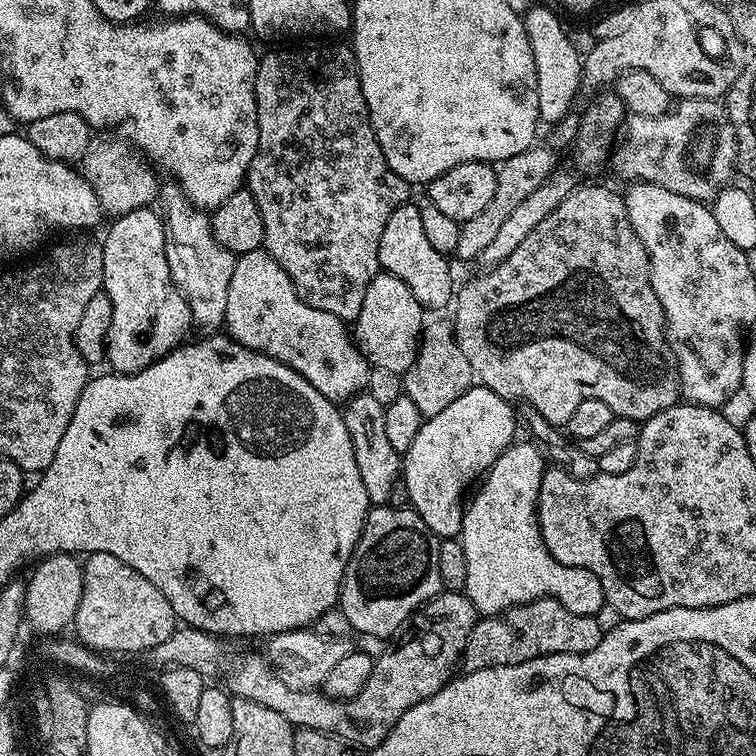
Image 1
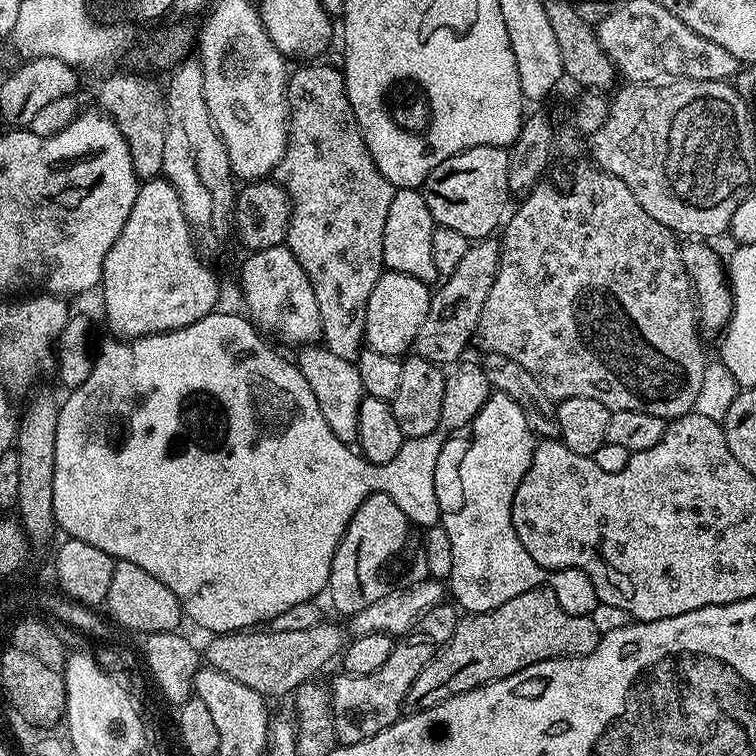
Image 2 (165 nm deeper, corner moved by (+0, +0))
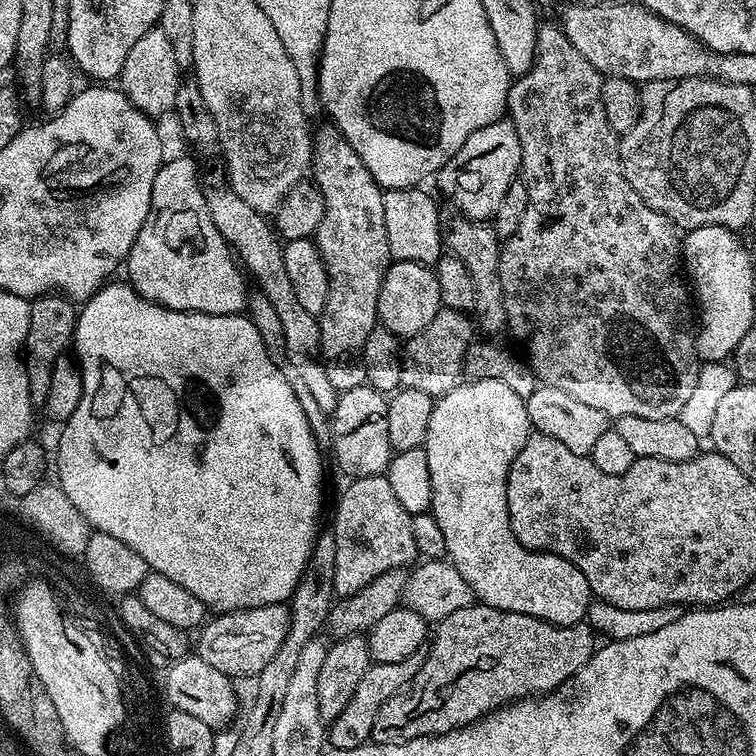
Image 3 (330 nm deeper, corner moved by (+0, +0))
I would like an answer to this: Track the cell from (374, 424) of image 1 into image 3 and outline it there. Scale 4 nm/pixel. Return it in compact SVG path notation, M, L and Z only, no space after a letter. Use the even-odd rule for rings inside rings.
M205 171L200 177L200 188L204 191L206 210L210 210L210 218L218 234L222 234L228 247L246 269L247 275L251 279L252 276L256 279L255 287L264 292L266 298L274 304L286 338L285 350L288 361L298 370L298 375L306 381L306 387L310 389L310 394L318 402L318 406L324 412L332 413L336 408L338 394L330 378L326 378L324 365L317 359L320 354L320 322L317 317L302 310L302 302L298 302L298 294L294 294L290 274L286 274L284 244L275 227L265 213L254 210L254 206L246 206L246 202L242 202L242 198L234 194L232 183L223 171L208 173Z

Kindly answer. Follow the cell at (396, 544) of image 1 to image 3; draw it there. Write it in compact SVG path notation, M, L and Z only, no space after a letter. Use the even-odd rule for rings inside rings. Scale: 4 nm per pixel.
M387 475L358 478L349 485L336 504L336 517L330 524L336 543L335 595L340 598L360 592L362 586L374 582L374 578L378 578L378 574L386 574L386 570L407 569L418 556L410 526L413 513L408 512L402 502L398 502Z

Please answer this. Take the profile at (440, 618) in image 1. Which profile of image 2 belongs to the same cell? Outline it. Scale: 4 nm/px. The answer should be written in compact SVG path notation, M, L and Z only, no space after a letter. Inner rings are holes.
M441 602L422 618L418 618L415 628L399 637L390 650L390 658L374 670L374 674L352 676L341 671L340 676L330 680L332 708L338 717L338 740L341 745L357 744L366 738L374 738L382 730L399 720L402 715L404 699L414 686L414 678L422 674L424 667L436 657L436 653L450 642L458 623L458 608L455 603Z

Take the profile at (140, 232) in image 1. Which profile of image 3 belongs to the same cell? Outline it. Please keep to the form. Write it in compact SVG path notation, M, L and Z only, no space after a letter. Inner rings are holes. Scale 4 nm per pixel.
M188 156L165 159L164 165L154 178L154 190L150 194L150 210L138 238L130 250L126 261L127 283L144 300L161 304L164 308L179 312L201 312L203 316L235 316L245 311L250 288L244 285L245 273L238 263L228 243L218 234L206 210L206 198L200 188L201 173L196 172L196 164Z

